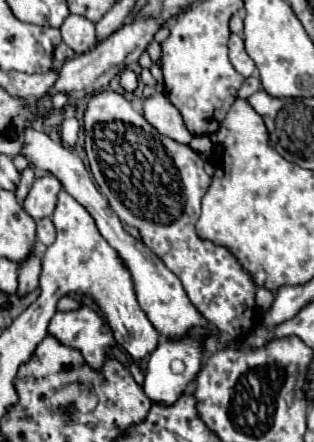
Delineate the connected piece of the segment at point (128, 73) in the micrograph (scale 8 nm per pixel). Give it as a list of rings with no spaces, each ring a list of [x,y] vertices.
[[[126,68],[126,70],[120,74],[120,84],[124,86],[124,90],[132,92],[132,90],[138,86],[138,76],[136,76],[132,70]]]

